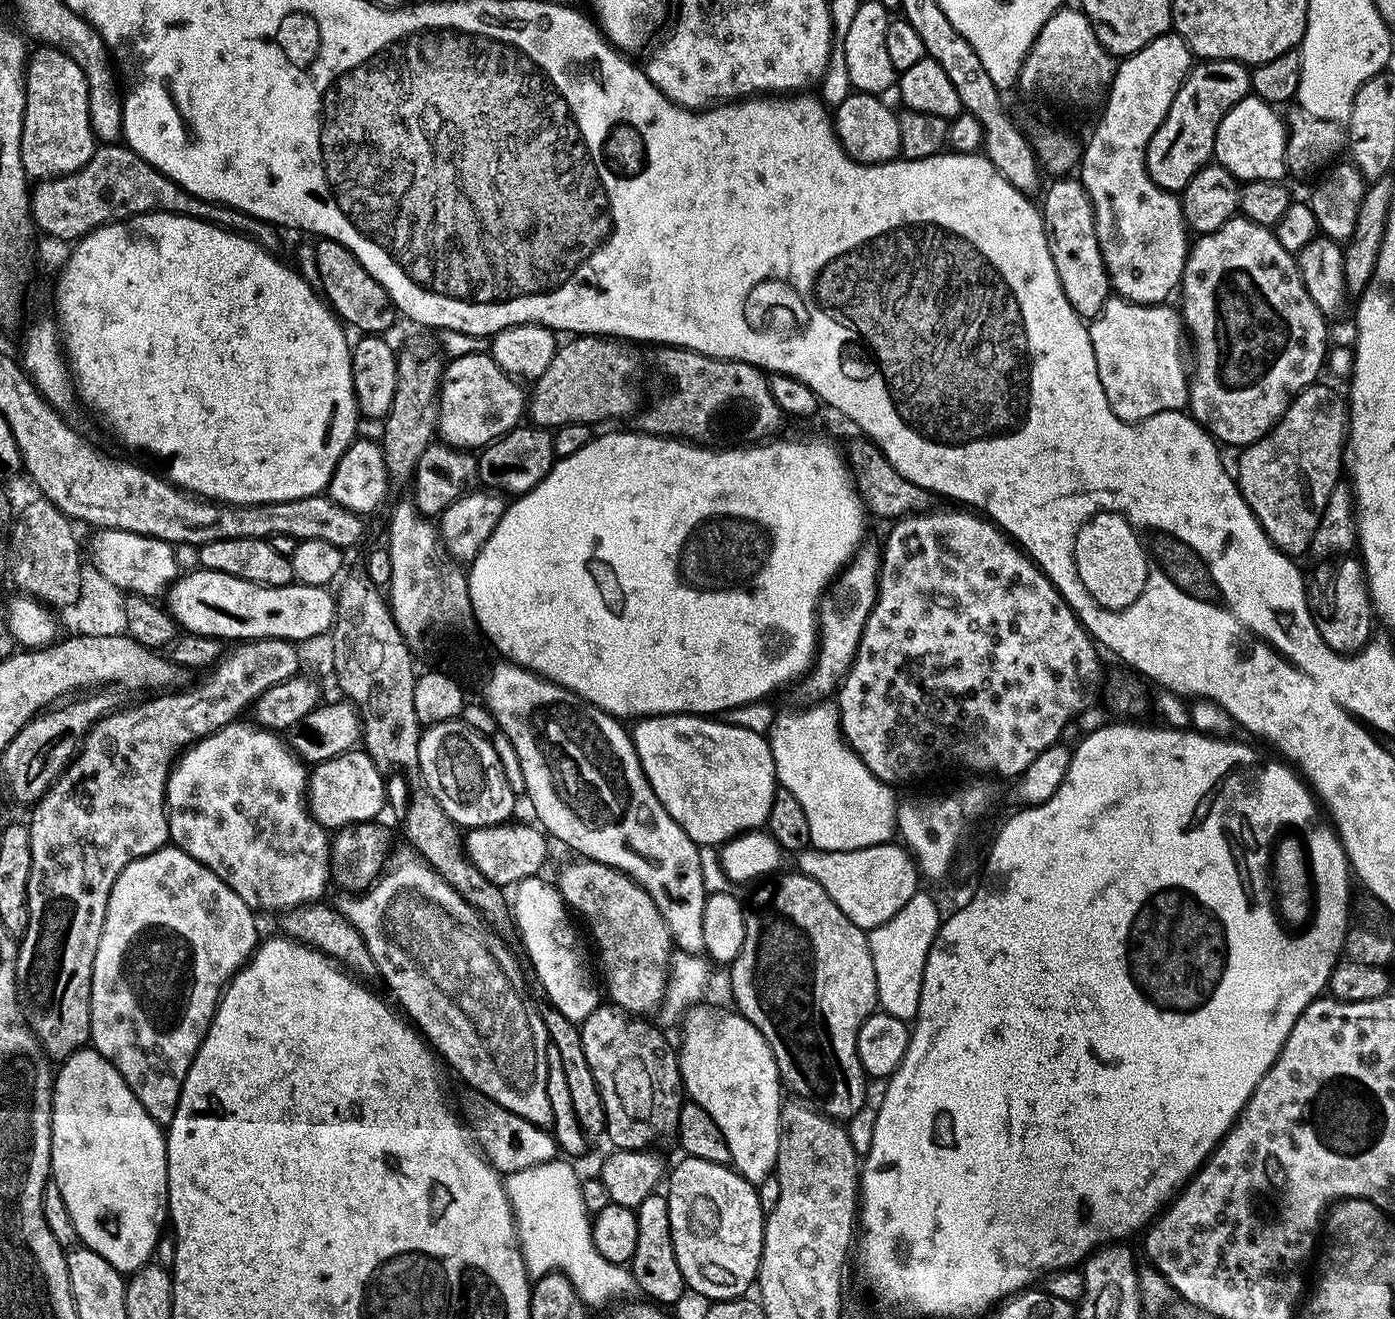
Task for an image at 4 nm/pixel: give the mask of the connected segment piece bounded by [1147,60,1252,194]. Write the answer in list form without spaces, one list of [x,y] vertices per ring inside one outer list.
[[[1206,60],[1193,63],[1192,70],[1184,79],[1184,84],[1178,90],[1174,102],[1170,106],[1168,116],[1160,123],[1158,130],[1148,143],[1148,176],[1152,181],[1173,194],[1183,193],[1184,187],[1210,163],[1215,153],[1218,126],[1225,112],[1234,107],[1252,91],[1252,74],[1249,65],[1239,64],[1236,60]]]

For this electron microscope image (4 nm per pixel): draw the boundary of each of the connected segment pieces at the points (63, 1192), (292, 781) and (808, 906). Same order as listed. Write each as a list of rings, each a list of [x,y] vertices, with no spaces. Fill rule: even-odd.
[[[85,1046],[79,1052],[73,1052],[67,1060],[59,1065],[55,1073],[55,1084],[52,1087],[52,1170],[51,1179],[60,1191],[60,1200],[68,1211],[68,1220],[74,1231],[80,1235],[79,1243],[85,1248],[94,1250],[110,1262],[121,1274],[131,1274],[143,1268],[145,1263],[153,1259],[152,1247],[160,1240],[160,1227],[165,1227],[168,1215],[168,1145],[161,1125],[156,1123],[150,1114],[136,1101],[136,1095],[128,1089],[122,1074],[106,1057],[91,1047]]]
[[[252,722],[244,723],[228,724],[214,734],[197,740],[191,748],[185,748],[176,763],[172,765],[172,771],[168,773],[166,793],[166,815],[171,843],[186,854],[190,854],[190,858],[197,860],[199,864],[206,866],[214,874],[218,874],[218,878],[222,878],[222,882],[226,882],[226,886],[230,886],[230,890],[234,890],[234,894],[238,894],[238,898],[242,898],[242,902],[246,902],[248,907],[253,910],[259,910],[259,908],[291,910],[319,901],[323,897],[320,895],[330,888],[330,832],[312,815],[309,809],[306,799],[309,769],[285,741],[283,744],[279,740],[281,737],[275,731],[269,731]],[[310,836],[312,836],[312,848],[300,848],[300,842],[304,846],[304,842],[310,840]]]
[[[789,870],[773,888],[760,888],[756,892],[756,910],[754,918],[746,928],[746,938],[742,942],[742,950],[738,958],[730,965],[732,971],[732,996],[736,999],[735,1011],[745,1016],[766,1038],[770,1050],[776,1059],[777,1070],[785,1089],[797,1092],[801,1101],[807,1102],[815,1108],[817,1113],[826,1115],[837,1122],[848,1122],[851,1116],[856,1116],[864,1108],[864,1099],[868,1096],[869,1077],[864,1075],[864,1067],[858,1058],[856,1039],[858,1030],[866,1017],[877,1011],[878,1001],[876,999],[876,975],[874,974],[874,962],[868,945],[868,932],[860,929],[850,922],[846,914],[834,904],[834,899],[814,880],[803,873]]]

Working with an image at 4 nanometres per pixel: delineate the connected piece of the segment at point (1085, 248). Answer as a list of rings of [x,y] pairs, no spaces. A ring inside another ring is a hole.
[[[1056,178],[1051,182],[1042,196],[1042,215],[1048,229],[1054,270],[1058,270],[1058,282],[1062,282],[1062,290],[1073,310],[1082,318],[1091,318],[1097,316],[1110,299],[1110,277],[1096,233],[1096,212],[1079,179]]]

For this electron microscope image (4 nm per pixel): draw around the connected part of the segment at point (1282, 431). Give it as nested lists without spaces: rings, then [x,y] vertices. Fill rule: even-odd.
[[[1323,382],[1303,388],[1282,418],[1258,442],[1239,449],[1234,479],[1242,498],[1258,518],[1262,530],[1279,552],[1300,558],[1307,553],[1320,515],[1337,483],[1346,460],[1348,418],[1346,404]]]

